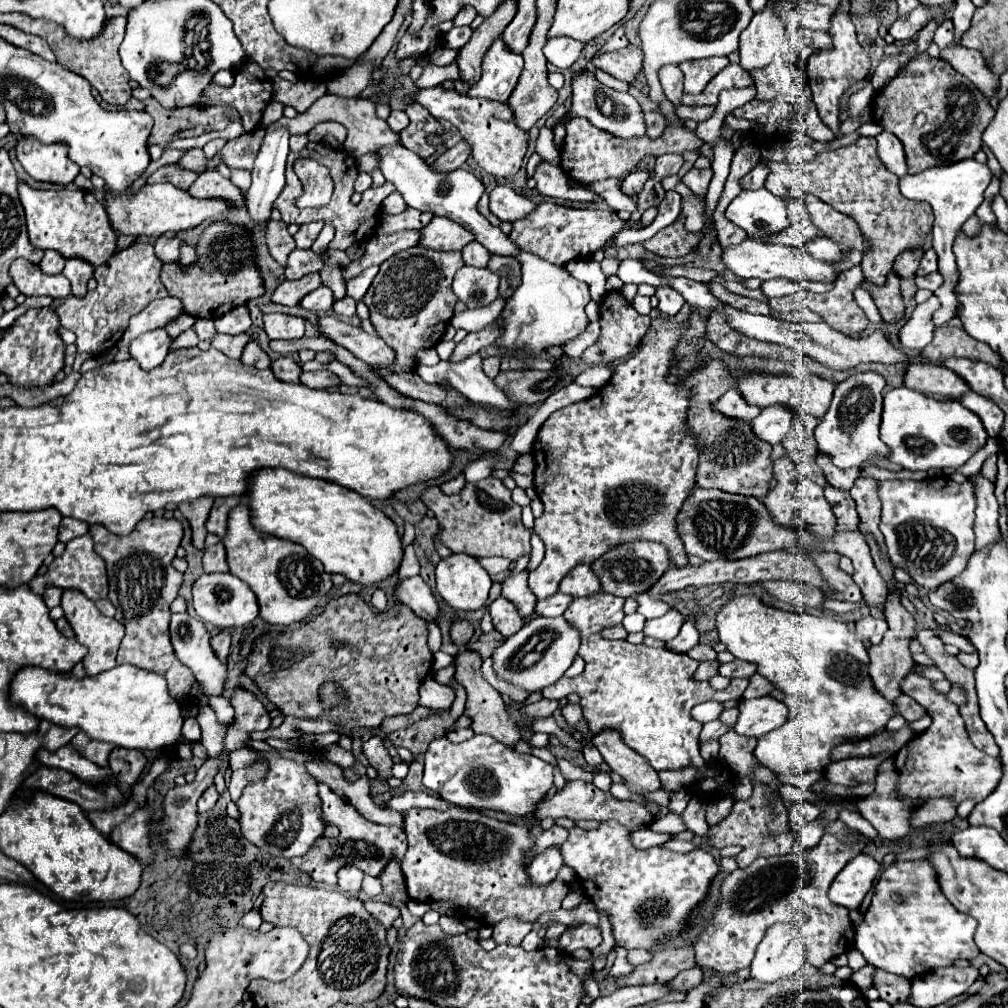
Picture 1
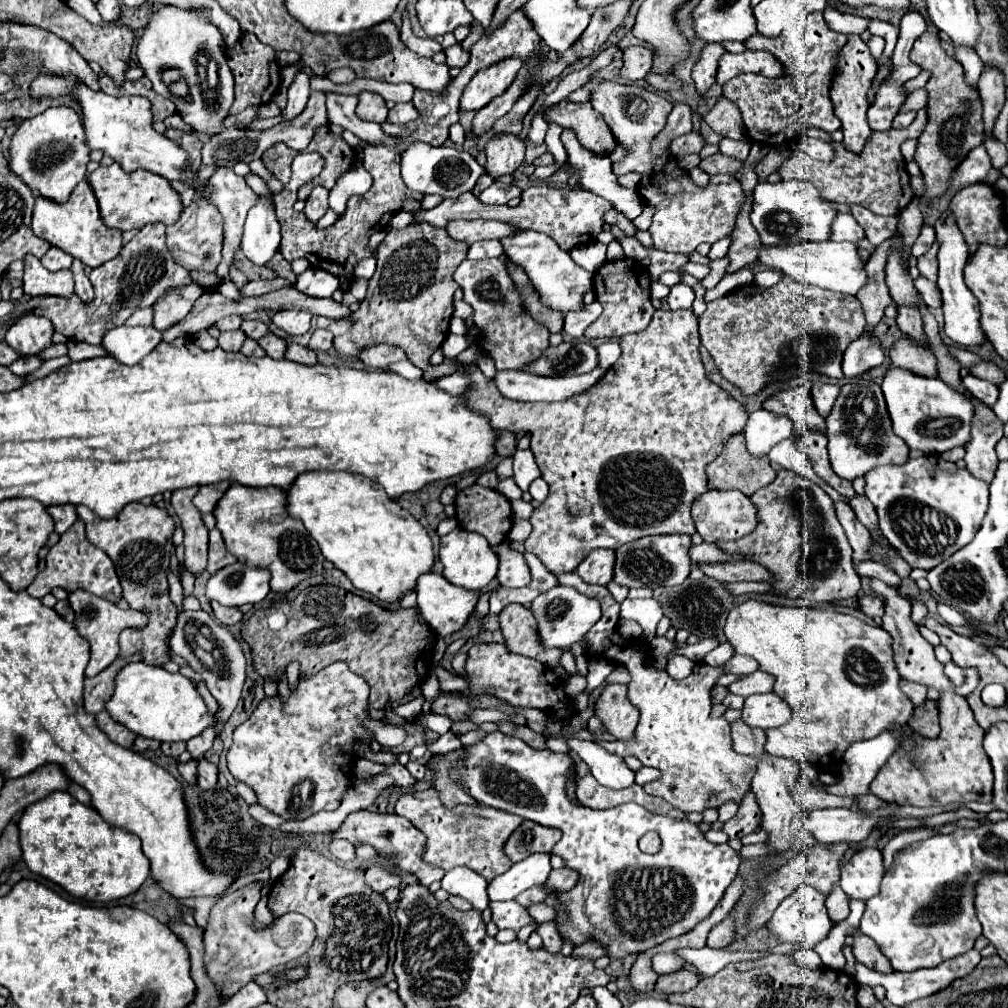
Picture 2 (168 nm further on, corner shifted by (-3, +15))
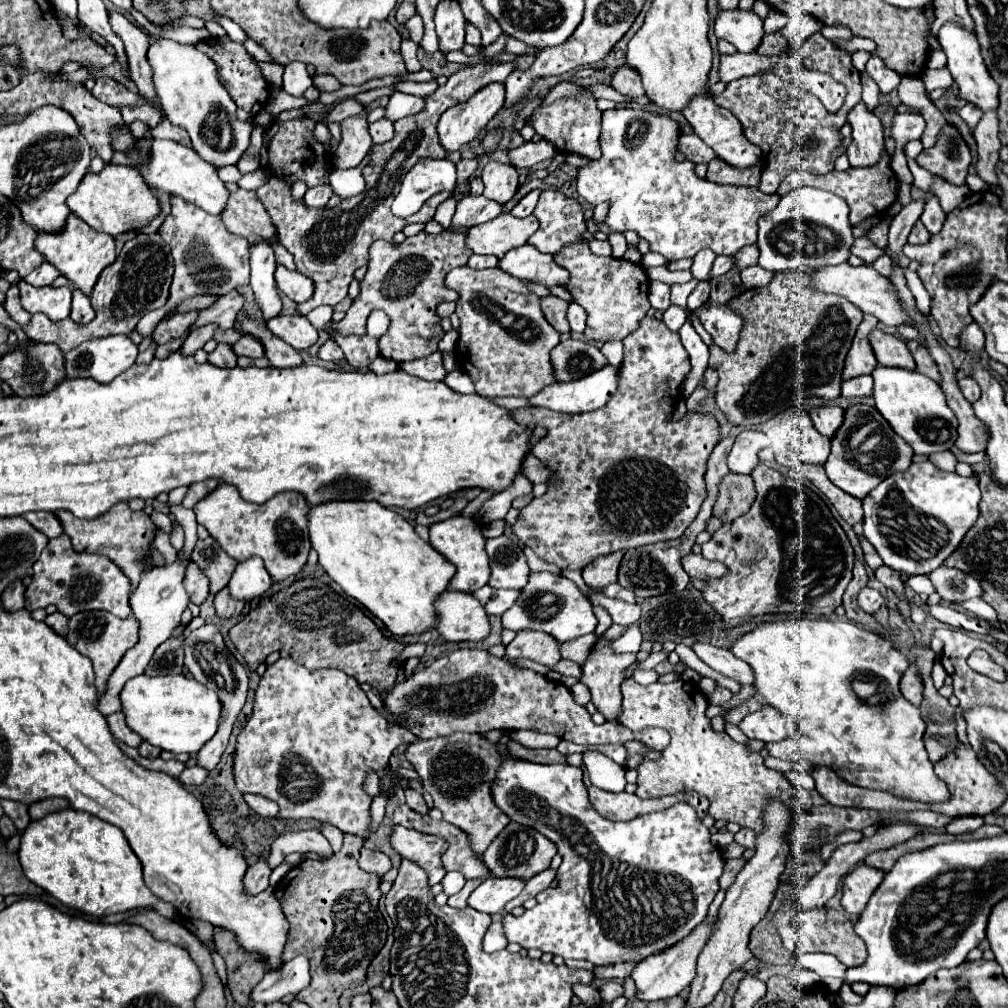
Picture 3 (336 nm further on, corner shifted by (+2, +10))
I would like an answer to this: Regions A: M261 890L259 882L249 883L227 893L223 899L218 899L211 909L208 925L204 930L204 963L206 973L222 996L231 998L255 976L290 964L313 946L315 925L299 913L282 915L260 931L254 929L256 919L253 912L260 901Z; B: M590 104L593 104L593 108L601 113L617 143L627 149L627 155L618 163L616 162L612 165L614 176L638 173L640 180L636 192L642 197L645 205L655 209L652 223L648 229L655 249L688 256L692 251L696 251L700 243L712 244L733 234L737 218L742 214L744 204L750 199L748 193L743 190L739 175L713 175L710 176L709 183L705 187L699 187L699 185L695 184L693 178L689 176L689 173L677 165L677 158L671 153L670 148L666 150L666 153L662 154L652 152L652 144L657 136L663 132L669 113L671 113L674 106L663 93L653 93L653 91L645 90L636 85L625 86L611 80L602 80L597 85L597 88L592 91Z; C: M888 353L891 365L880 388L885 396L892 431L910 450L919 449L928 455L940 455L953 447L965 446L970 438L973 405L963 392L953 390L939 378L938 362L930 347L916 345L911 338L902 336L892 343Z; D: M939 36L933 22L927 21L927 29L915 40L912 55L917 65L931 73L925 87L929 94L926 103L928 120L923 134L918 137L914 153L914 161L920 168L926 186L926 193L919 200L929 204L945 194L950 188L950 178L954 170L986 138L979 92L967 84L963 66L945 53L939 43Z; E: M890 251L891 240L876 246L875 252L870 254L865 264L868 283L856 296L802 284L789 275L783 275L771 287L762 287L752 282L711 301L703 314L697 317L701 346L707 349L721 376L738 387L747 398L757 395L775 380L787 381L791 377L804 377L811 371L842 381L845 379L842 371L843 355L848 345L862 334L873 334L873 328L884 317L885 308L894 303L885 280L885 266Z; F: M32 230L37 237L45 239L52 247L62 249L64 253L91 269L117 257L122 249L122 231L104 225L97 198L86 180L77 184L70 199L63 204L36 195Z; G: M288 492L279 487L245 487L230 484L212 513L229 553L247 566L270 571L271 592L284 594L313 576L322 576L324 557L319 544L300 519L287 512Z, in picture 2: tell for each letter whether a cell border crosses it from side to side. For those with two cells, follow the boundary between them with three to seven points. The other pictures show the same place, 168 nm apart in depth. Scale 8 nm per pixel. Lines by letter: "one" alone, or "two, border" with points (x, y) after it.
A: one
B: one
C: two, border (890, 366), (899, 366), (925, 376), (937, 376)
D: one
E: two, border (856, 296), (862, 308), (865, 321), (863, 333)
F: one
G: one

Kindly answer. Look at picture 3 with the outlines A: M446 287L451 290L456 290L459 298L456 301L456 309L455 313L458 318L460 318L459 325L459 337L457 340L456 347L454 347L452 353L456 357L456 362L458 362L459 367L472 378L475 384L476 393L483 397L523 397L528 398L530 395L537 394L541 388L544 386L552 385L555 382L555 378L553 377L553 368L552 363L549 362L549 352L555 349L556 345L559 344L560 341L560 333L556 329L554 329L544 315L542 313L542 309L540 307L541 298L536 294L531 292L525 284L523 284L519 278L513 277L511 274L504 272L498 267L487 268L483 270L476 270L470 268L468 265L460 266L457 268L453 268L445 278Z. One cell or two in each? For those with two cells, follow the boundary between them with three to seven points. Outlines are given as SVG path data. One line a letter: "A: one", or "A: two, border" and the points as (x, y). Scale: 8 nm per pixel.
A: one

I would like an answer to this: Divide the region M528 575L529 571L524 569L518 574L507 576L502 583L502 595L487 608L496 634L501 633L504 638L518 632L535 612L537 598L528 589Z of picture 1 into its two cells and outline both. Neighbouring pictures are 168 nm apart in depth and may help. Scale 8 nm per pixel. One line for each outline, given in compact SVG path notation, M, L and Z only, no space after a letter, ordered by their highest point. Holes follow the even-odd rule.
M527 569L515 575L510 574L502 583L501 592L501 596L510 600L511 604L515 604L523 623L530 621L530 616L534 614L534 607L537 602L537 598L528 589L528 575L529 571Z
M498 596L487 608L492 618L496 634L510 637L523 626L523 621L516 610L515 604L504 596Z

